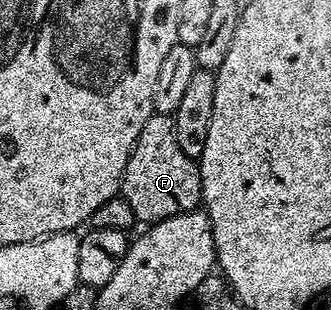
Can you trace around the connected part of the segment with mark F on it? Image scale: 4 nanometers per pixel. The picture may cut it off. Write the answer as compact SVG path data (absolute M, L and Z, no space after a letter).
M156 114L145 122L123 171L121 194L125 202L133 206L136 221L143 223L144 220L147 226L182 212L194 212L200 207L203 191L199 166L185 154L185 150L181 150L181 146L177 146L174 115Z

